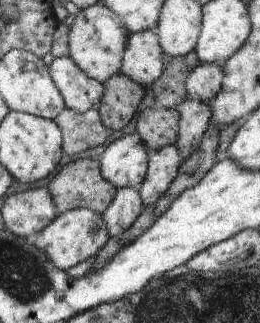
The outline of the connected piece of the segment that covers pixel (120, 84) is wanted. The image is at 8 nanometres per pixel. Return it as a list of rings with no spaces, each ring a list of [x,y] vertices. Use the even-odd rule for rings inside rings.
[[[120,72],[103,82],[103,92],[98,105],[102,124],[110,132],[122,130],[139,112],[145,87]]]

